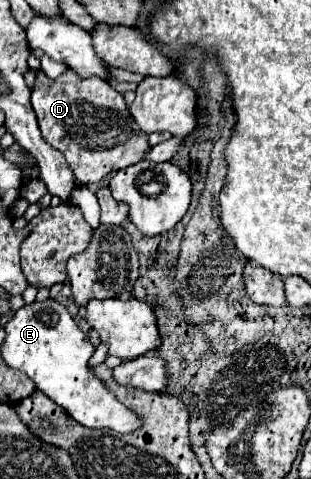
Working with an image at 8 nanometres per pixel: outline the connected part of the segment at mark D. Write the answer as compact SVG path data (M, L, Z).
M71 70L51 80L43 72L37 76L31 104L37 112L39 130L47 144L57 148L77 176L77 184L99 182L105 174L137 164L151 148L147 134L137 128L123 96L101 78L79 78Z

